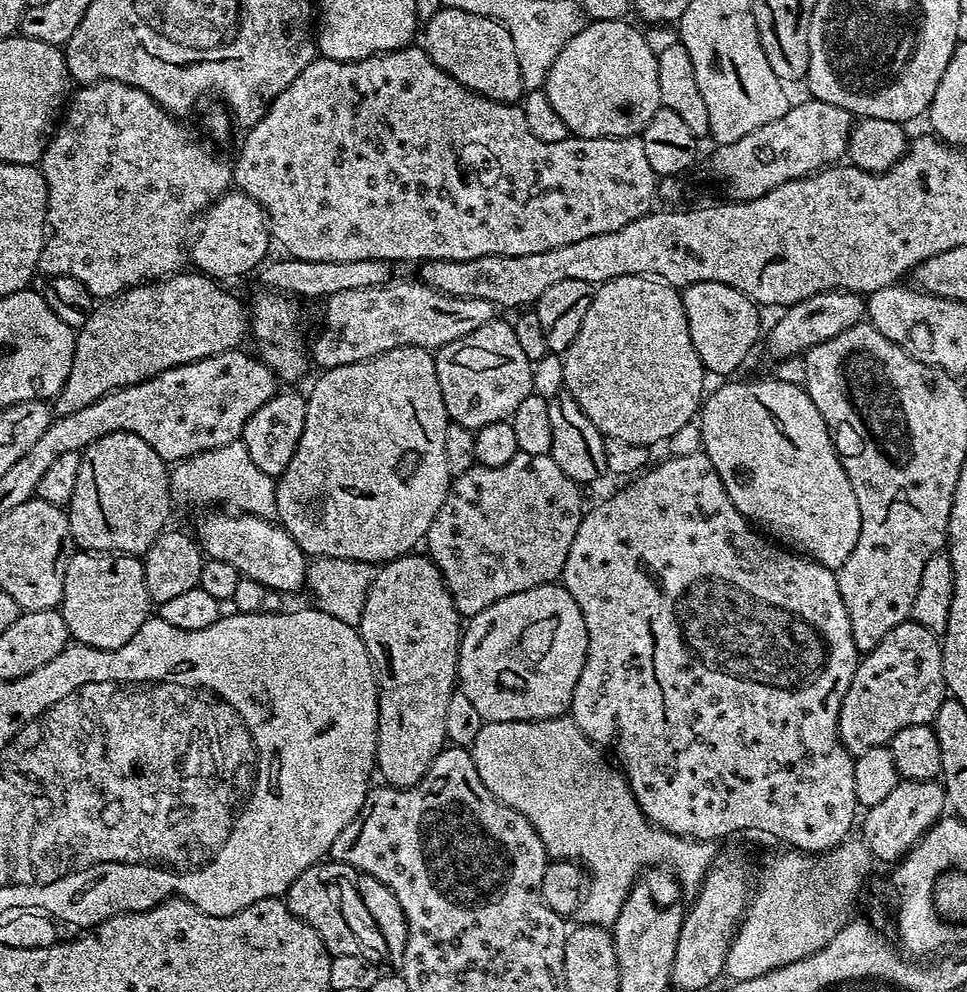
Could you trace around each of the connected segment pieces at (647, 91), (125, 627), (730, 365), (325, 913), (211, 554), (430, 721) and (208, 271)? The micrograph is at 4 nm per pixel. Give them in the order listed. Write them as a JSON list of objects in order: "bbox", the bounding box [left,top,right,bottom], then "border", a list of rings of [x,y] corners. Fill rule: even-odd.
[{"bbox":[542,19,662,136],"border":[[[627,19],[585,23],[583,30],[574,34],[566,46],[562,46],[558,58],[554,58],[554,66],[550,66],[550,74],[542,90],[546,98],[550,98],[550,106],[554,106],[558,118],[566,122],[573,136],[640,136],[650,118],[654,118],[654,114],[662,107],[658,94],[657,52],[650,50],[644,32],[628,23]]]},{"bbox":[58,551,150,652],"border":[[[73,551],[66,566],[64,601],[58,610],[64,616],[69,637],[76,644],[107,652],[126,646],[126,642],[130,642],[130,638],[134,638],[136,631],[149,619],[148,608],[150,601],[141,557]]]},{"bbox":[682,282,761,376],"border":[[[698,282],[683,289],[682,295],[690,338],[705,369],[709,373],[717,372],[720,376],[734,371],[751,354],[756,339],[759,336],[761,339],[761,309],[749,296],[734,290],[734,286],[722,286],[722,282]]]},{"bbox":[286,862,388,966],"border":[[[321,862],[311,864],[306,871],[298,874],[286,893],[286,903],[289,912],[294,913],[306,926],[314,926],[318,930],[318,918],[324,918],[332,928],[326,930],[322,942],[326,946],[329,956],[341,956],[342,954],[354,954],[354,958],[366,958],[366,962],[378,966],[380,946],[388,950],[388,940],[384,932],[380,930],[380,924],[374,928],[374,924],[352,924],[348,920],[352,902],[350,892],[357,892],[362,887],[362,873],[354,866],[339,862]]]},{"bbox":[194,510,309,594],"border":[[[208,510],[204,517],[196,524],[194,539],[200,546],[201,552],[209,560],[230,563],[245,580],[253,580],[261,584],[265,590],[287,594],[287,592],[296,592],[299,588],[303,589],[308,582],[309,557],[290,538],[290,534],[285,528],[280,527],[279,523],[263,516],[252,516],[248,512],[237,514],[232,510]]]},{"bbox":[358,554,462,788],"border":[[[409,554],[399,556],[396,560],[389,560],[373,575],[372,585],[366,594],[366,606],[362,610],[362,618],[358,625],[358,631],[366,650],[372,659],[372,667],[376,670],[380,685],[380,721],[378,722],[378,738],[376,739],[376,768],[385,785],[394,788],[412,788],[432,769],[434,758],[443,752],[446,747],[448,735],[446,734],[446,709],[450,702],[450,694],[457,691],[456,667],[458,666],[458,654],[460,653],[460,637],[462,635],[462,617],[460,611],[454,606],[454,598],[448,592],[444,584],[442,574],[438,566],[427,555]]]},{"bbox":[190,190,269,282],"border":[[[229,190],[199,217],[198,227],[190,240],[190,260],[196,263],[193,264],[195,271],[211,276],[217,282],[228,282],[224,280],[231,276],[244,276],[252,271],[255,273],[269,255],[268,244],[268,218],[258,202],[242,191]]]}]

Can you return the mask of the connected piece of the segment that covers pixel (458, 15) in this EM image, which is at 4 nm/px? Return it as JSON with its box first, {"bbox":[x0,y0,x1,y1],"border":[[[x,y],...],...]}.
{"bbox":[422,7,526,104],"border":[[[437,7],[435,11],[422,24],[424,53],[470,91],[503,104],[516,104],[526,89],[518,66],[518,54],[514,54],[514,42],[508,31],[497,20],[466,14],[466,10]]]}

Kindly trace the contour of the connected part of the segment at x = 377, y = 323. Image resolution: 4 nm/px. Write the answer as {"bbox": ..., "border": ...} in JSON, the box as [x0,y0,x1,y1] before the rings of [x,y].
{"bbox":[310,282,497,369],"border":[[[423,282],[396,283],[382,284],[379,288],[342,290],[323,301],[324,325],[316,341],[310,344],[310,360],[315,367],[317,364],[317,369],[362,362],[386,350],[406,346],[439,350],[497,319],[497,305],[482,298],[451,296]]]}

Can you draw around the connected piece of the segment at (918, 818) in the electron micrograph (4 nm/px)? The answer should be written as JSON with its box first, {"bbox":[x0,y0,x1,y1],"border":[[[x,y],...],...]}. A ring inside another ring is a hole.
{"bbox":[862,779,946,862],"border":[[[901,779],[890,790],[890,795],[878,806],[867,809],[862,816],[864,836],[862,843],[868,849],[871,859],[892,860],[899,862],[907,856],[908,851],[937,824],[946,812],[946,797],[943,783],[927,780]]]}

